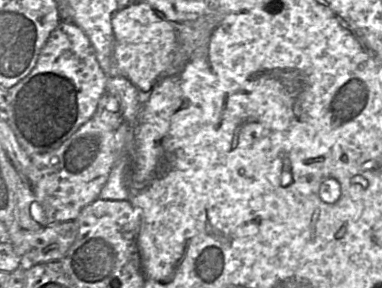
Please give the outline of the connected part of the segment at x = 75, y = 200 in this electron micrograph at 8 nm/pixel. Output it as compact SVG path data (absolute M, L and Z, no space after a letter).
M90 119L57 149L30 157L28 181L41 206L47 226L76 221L81 210L98 199L117 161L115 131Z

